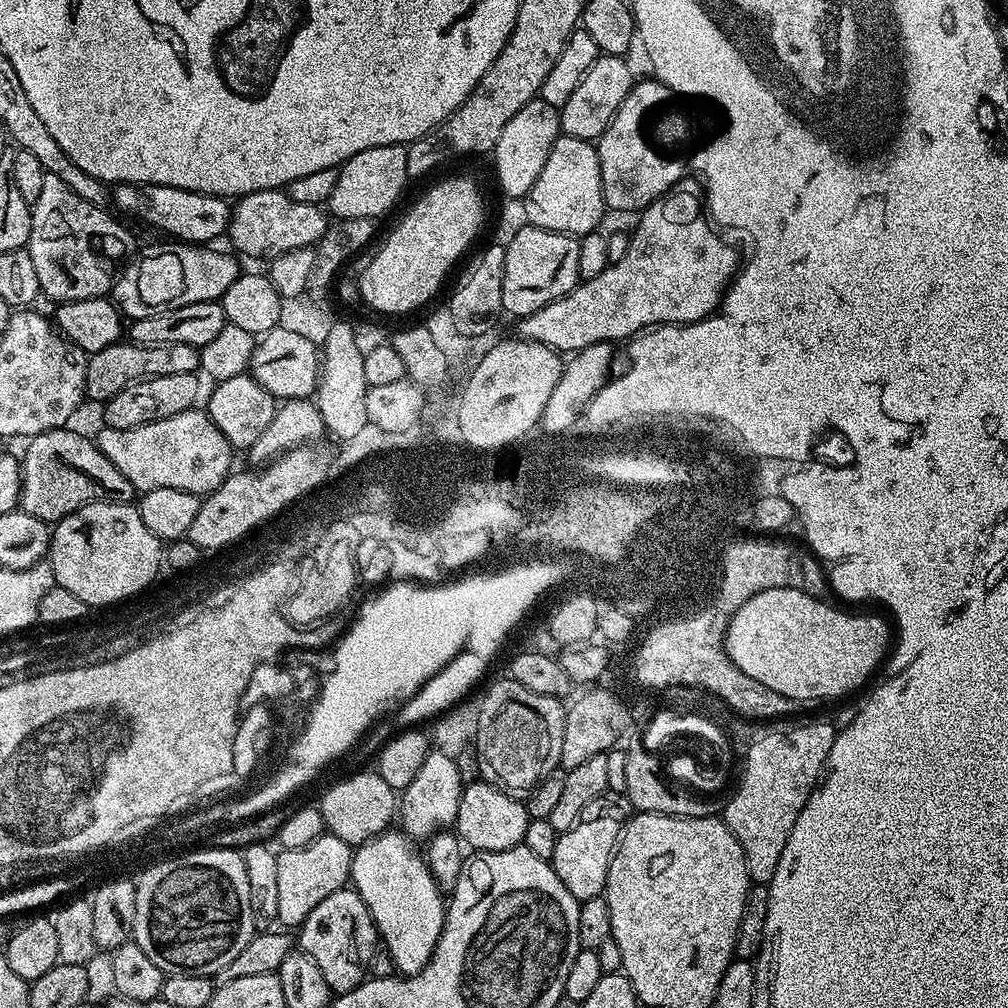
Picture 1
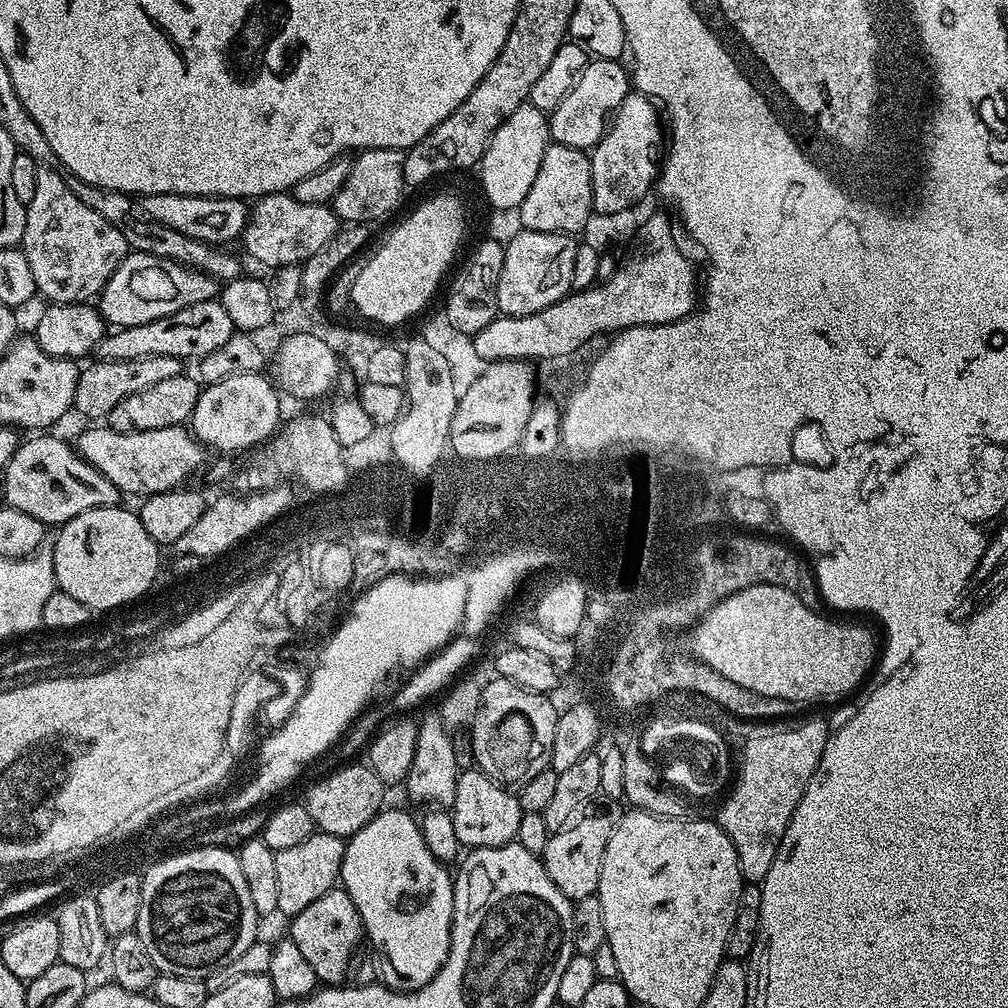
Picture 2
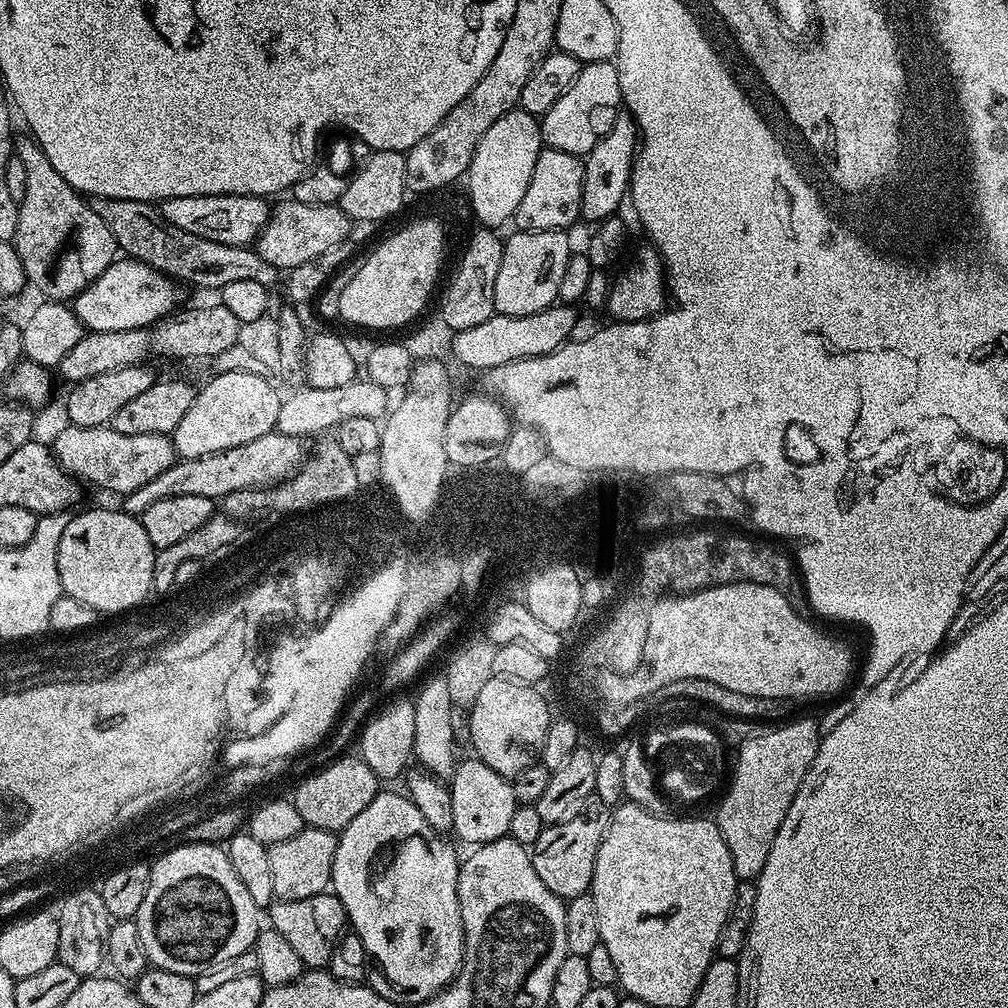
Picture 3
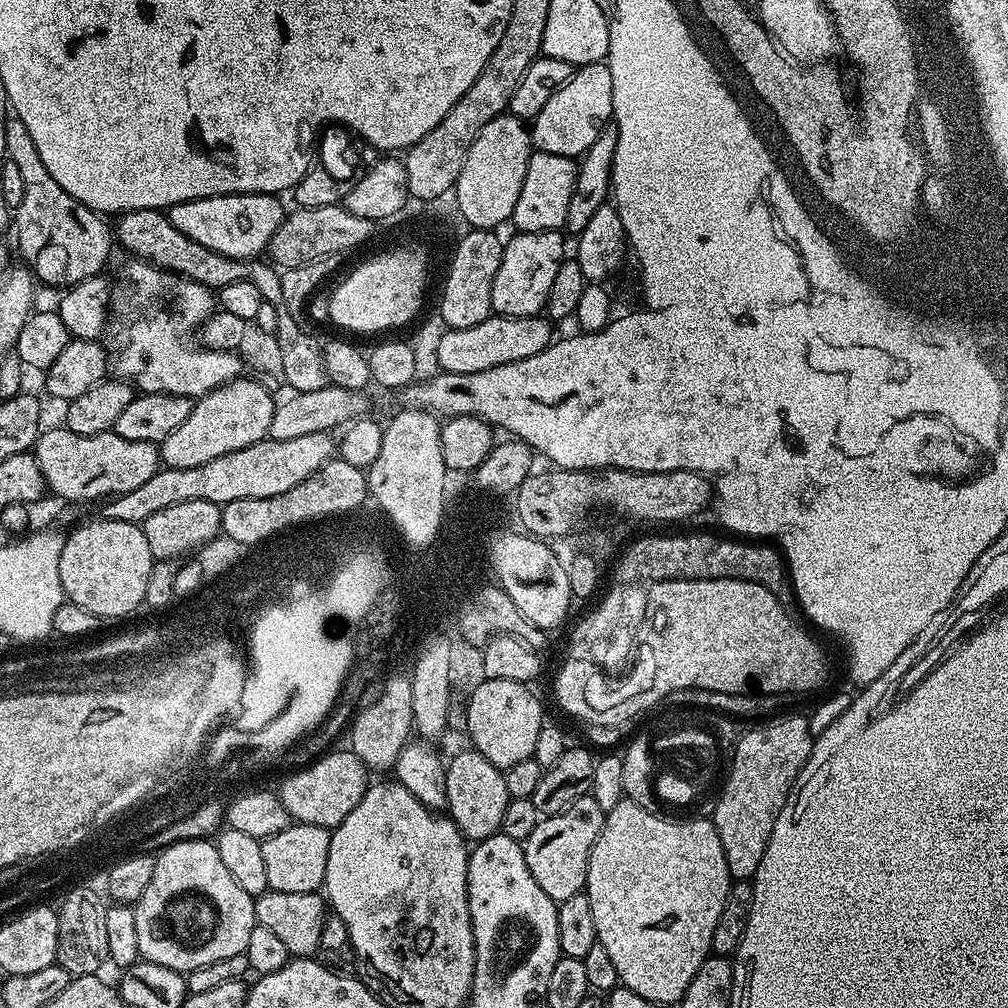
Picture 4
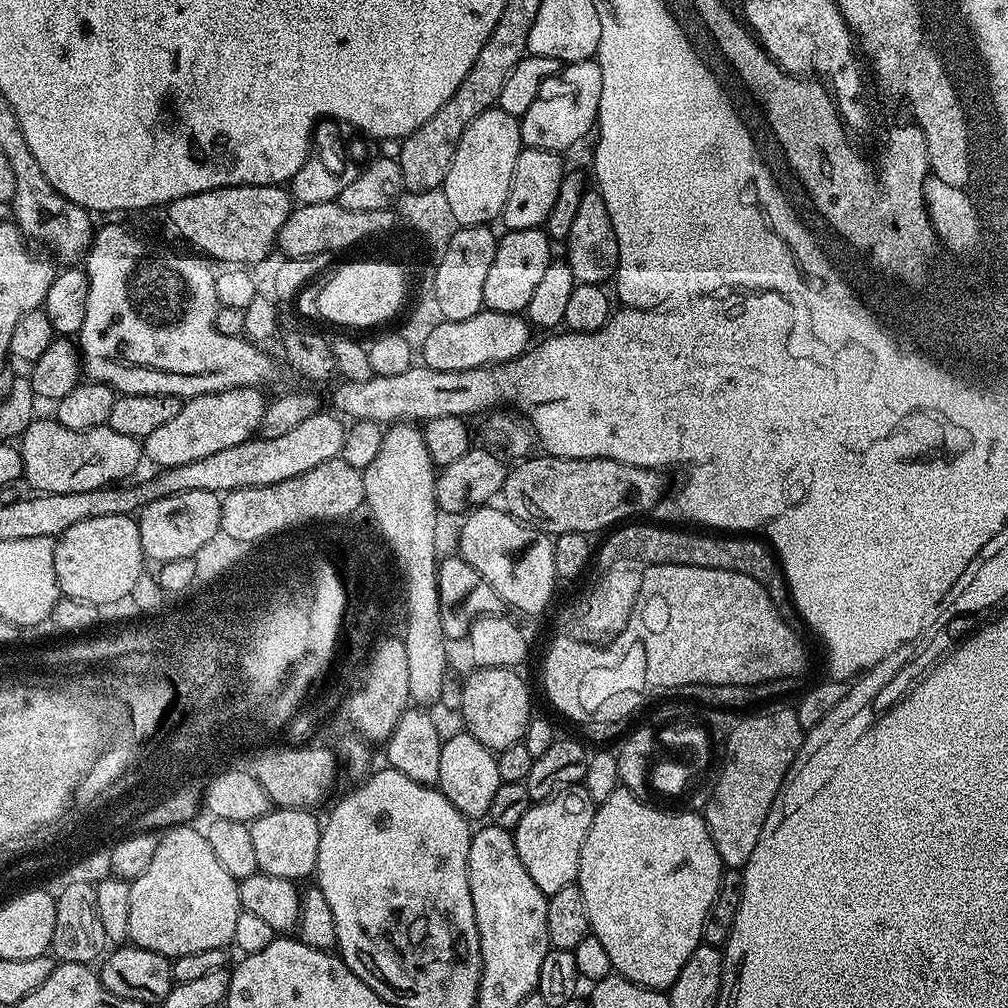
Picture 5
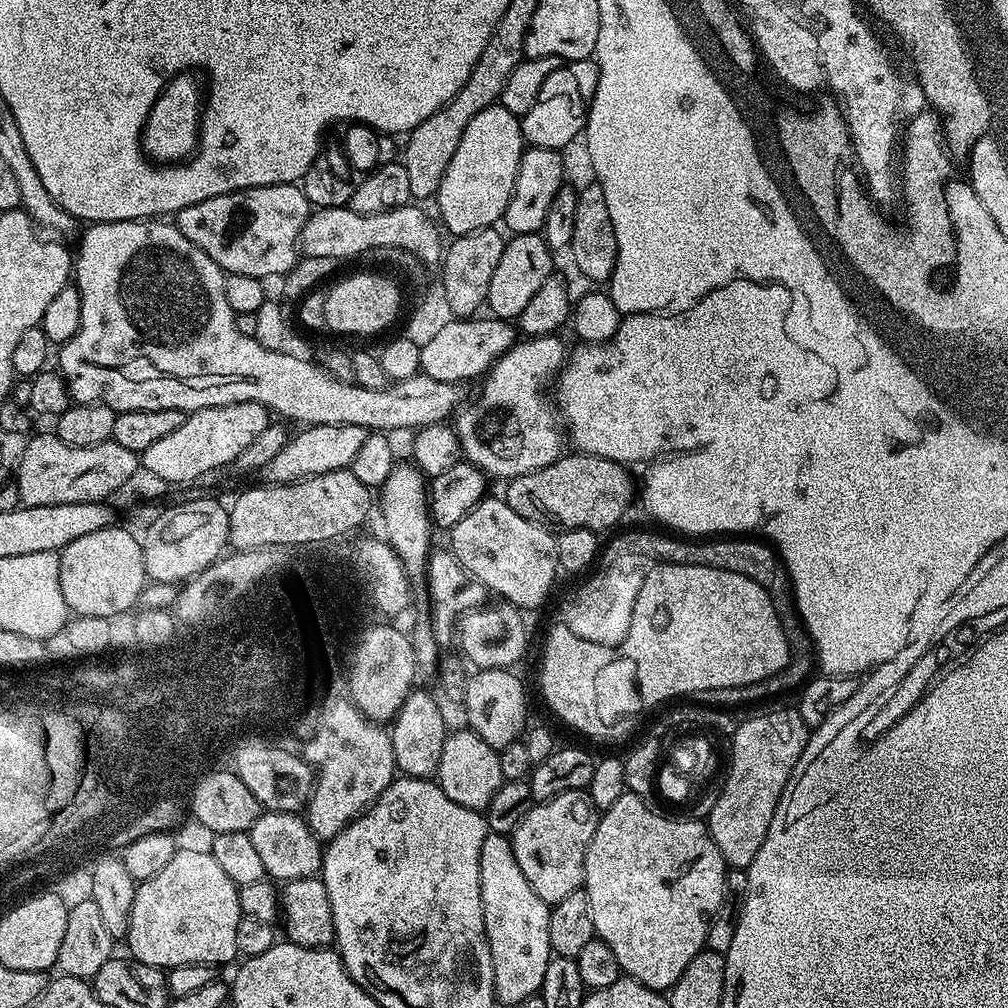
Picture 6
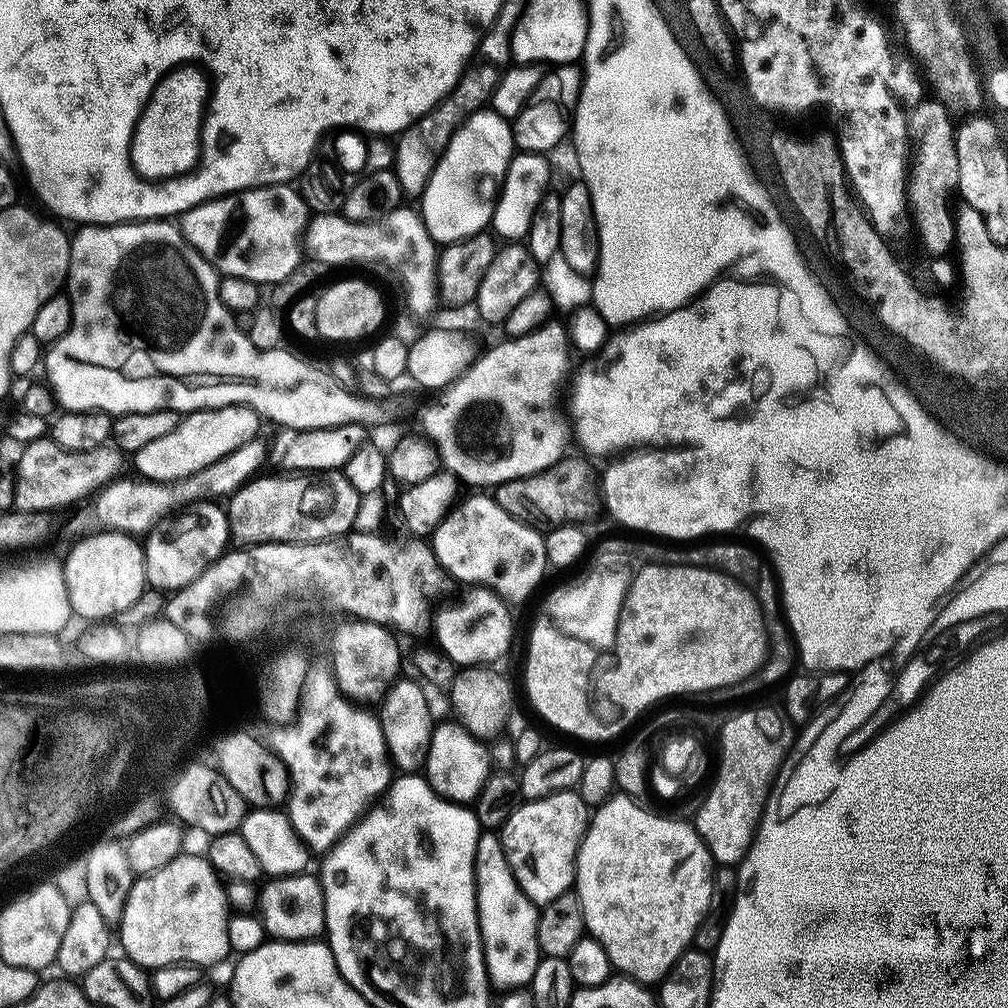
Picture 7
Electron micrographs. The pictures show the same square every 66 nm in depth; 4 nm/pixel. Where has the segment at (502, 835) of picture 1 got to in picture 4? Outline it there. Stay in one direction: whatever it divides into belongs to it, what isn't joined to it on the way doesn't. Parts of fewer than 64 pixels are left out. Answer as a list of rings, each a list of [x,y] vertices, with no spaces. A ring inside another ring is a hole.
[[[478,751],[460,752],[447,761],[446,774],[447,815],[460,827],[469,841],[479,842],[500,832],[500,823],[506,814],[509,794],[504,772],[496,768]]]

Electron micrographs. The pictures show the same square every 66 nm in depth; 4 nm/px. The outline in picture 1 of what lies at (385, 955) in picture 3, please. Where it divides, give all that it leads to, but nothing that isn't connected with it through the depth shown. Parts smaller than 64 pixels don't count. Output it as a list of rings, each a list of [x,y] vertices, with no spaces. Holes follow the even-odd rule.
[[[392,831],[381,832],[379,836],[359,845],[353,851],[350,884],[369,908],[379,933],[379,939],[382,941],[383,947],[384,944],[388,947],[388,952],[392,955],[393,962],[396,963],[397,970],[395,969],[395,971],[401,977],[405,977],[418,974],[430,962],[432,951],[436,948],[438,938],[444,929],[446,900],[445,897],[440,897],[442,889],[432,877],[432,871],[428,869],[425,857],[412,852],[413,843],[404,832]]]

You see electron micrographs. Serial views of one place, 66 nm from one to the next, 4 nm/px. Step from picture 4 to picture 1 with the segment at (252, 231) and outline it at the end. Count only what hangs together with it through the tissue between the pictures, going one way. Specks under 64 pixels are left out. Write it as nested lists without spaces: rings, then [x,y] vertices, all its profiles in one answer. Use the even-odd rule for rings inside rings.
[[[117,184],[114,188],[114,204],[122,211],[137,216],[142,223],[165,232],[173,241],[201,246],[216,242],[219,236],[223,237],[227,233],[230,219],[227,199],[157,184]]]

